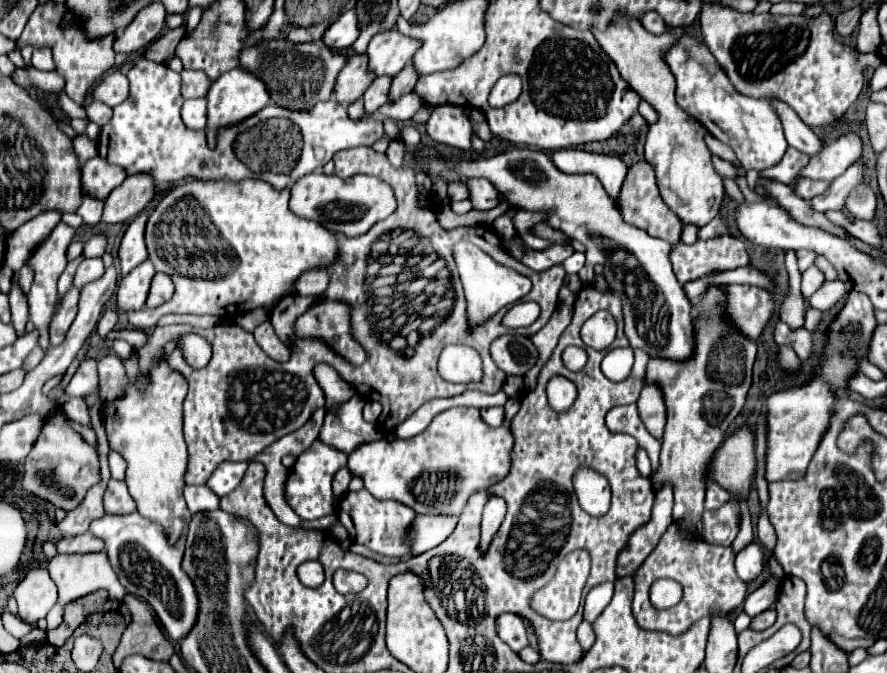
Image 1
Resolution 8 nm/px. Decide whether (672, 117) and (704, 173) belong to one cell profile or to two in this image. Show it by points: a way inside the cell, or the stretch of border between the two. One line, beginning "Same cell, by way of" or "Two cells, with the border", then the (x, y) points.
Same cell, by way of (689, 146)

